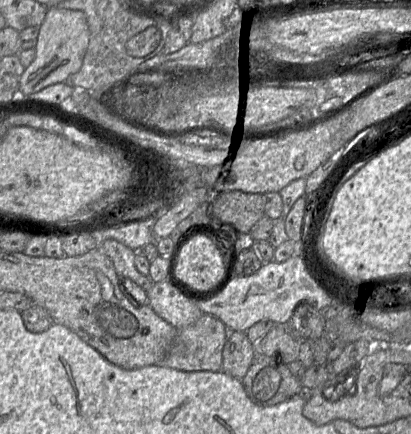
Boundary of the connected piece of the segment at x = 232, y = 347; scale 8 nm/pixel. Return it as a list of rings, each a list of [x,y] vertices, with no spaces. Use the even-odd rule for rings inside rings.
[[[230,331],[222,351],[222,371],[241,381],[255,357],[255,347],[245,332]]]

